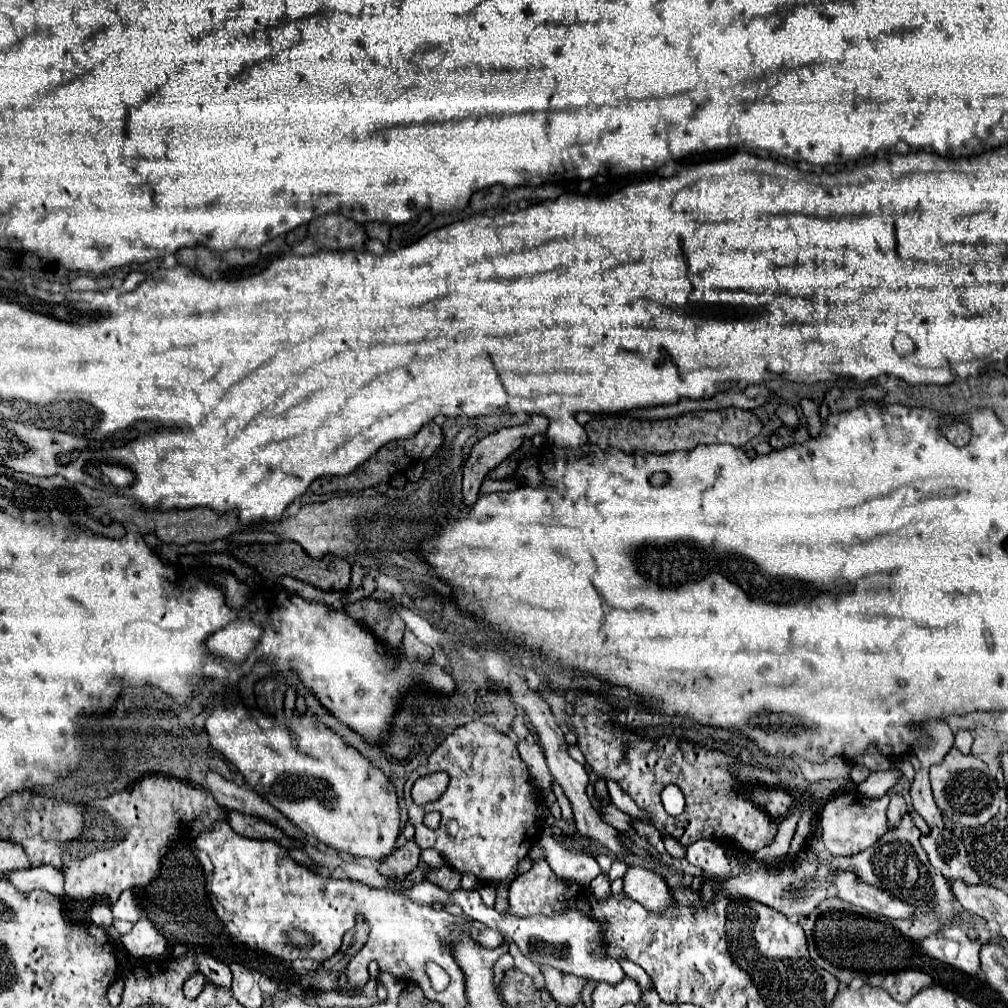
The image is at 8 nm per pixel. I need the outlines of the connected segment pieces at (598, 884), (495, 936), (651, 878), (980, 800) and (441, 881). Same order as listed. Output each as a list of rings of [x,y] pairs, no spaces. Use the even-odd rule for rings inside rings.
[[[597,875],[593,881],[591,881],[591,893],[595,895],[595,897],[601,897],[601,899],[607,899],[609,895],[611,895],[611,891],[609,891],[609,879],[605,877],[605,875]]]
[[[467,923],[467,927],[469,927],[469,933],[473,935],[473,939],[475,941],[479,941],[481,945],[485,945],[485,947],[489,947],[489,949],[495,949],[497,945],[501,945],[503,943],[503,937],[495,931],[495,929],[483,929],[483,931],[475,931],[469,923]]]
[[[631,865],[623,877],[623,891],[627,897],[641,903],[651,913],[663,913],[675,907],[675,901],[667,889],[667,883],[655,871]]]
[[[951,749],[943,763],[933,765],[931,769],[931,789],[935,803],[943,817],[961,823],[965,827],[985,825],[999,811],[997,783],[989,771],[989,767],[977,759],[975,755],[963,755],[959,749]]]
[[[449,865],[437,867],[437,869],[429,867],[427,873],[425,873],[425,879],[435,883],[435,885],[441,885],[443,889],[457,889],[459,883],[461,883],[461,875],[453,867],[449,867]]]

